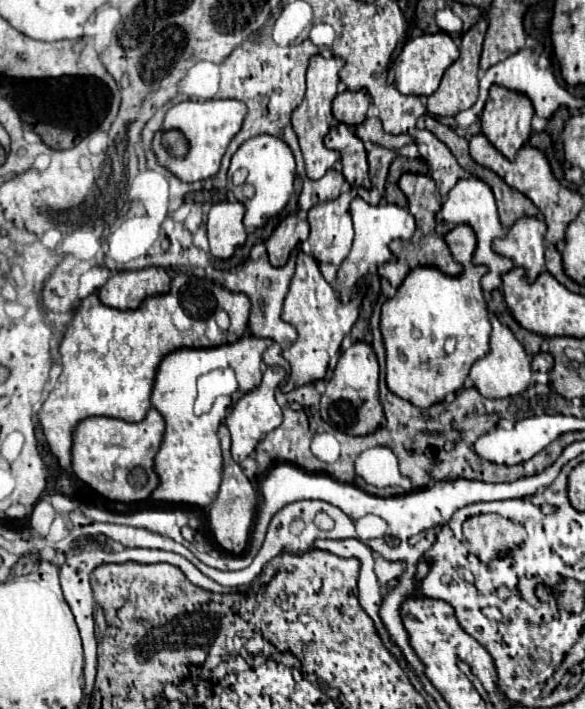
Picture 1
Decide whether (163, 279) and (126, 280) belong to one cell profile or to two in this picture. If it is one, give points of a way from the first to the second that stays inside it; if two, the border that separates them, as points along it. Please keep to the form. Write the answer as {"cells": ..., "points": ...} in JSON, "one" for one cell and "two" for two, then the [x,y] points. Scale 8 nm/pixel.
{"cells":"one","points":[[144,276]]}

